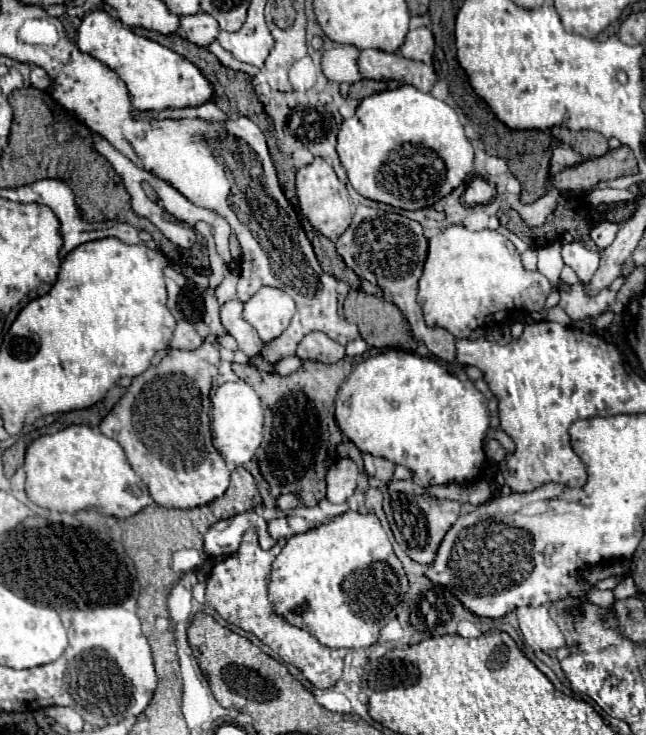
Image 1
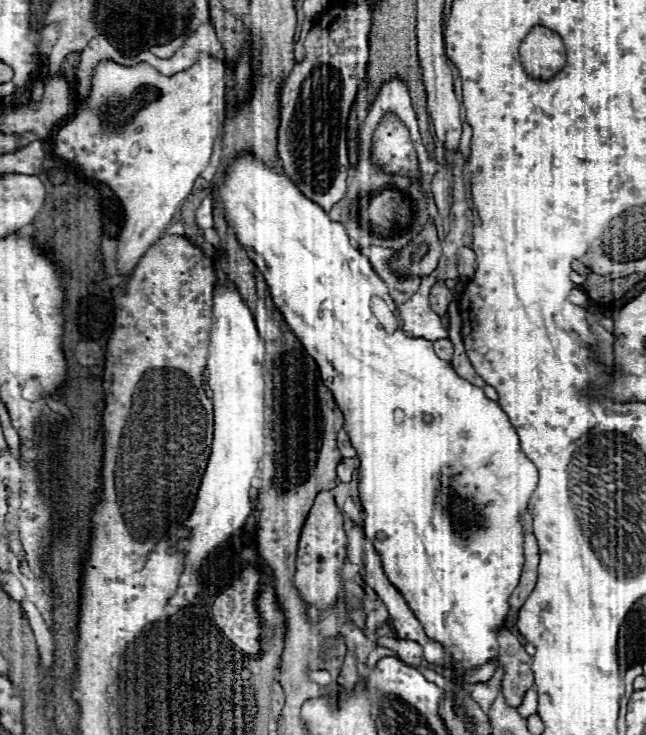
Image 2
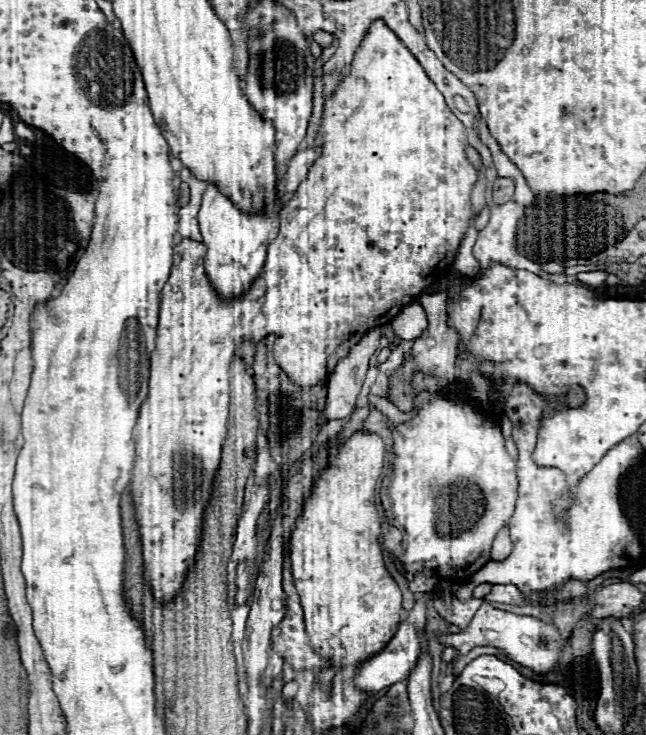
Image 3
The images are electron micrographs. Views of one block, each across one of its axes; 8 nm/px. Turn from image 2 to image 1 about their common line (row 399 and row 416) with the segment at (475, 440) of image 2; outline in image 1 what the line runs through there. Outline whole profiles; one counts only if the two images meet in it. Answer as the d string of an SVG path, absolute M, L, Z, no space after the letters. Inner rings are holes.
M388 350L366 358L356 364L352 374L340 386L334 418L342 434L354 442L360 452L368 452L410 468L412 480L424 488L450 482L468 484L476 480L484 462L484 436L490 428L488 400L470 380L460 382L434 358L424 358L402 350Z

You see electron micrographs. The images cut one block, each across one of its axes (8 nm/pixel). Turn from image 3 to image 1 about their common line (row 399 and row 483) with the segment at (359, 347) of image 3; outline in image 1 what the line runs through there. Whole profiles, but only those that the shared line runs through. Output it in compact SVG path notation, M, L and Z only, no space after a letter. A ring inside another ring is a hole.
M348 458L338 460L334 466L330 466L328 476L326 476L326 484L328 484L326 498L332 504L346 502L356 490L356 480L358 480L356 464Z

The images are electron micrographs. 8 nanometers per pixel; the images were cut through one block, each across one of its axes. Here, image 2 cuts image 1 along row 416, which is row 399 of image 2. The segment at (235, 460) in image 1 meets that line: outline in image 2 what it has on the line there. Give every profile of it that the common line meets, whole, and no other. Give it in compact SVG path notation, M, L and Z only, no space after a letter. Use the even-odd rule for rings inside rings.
M218 282L212 290L212 326L210 326L210 350L208 350L208 386L214 392L214 442L212 442L212 452L208 458L206 472L202 476L202 484L196 496L194 510L190 518L184 522L190 530L192 536L186 540L178 542L180 550L186 550L186 564L184 572L180 576L180 586L176 594L170 600L170 606L184 608L190 604L198 604L204 598L200 596L204 592L204 586L200 582L198 570L192 572L190 568L200 568L202 562L222 544L228 542L230 536L234 536L250 516L250 482L256 476L258 462L264 454L264 390L265 382L263 378L262 365L264 360L264 342L256 330L256 322L252 316L252 310L246 306L242 300L240 292L236 286L228 282Z

